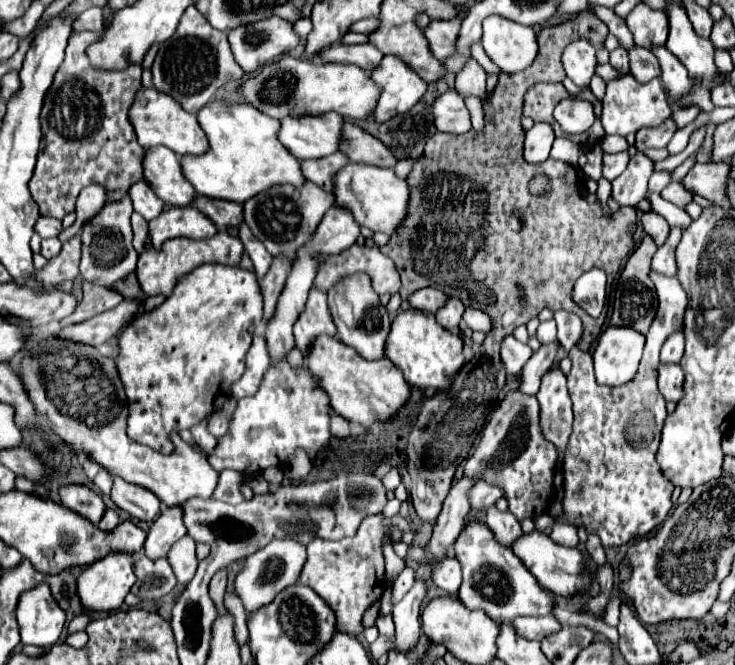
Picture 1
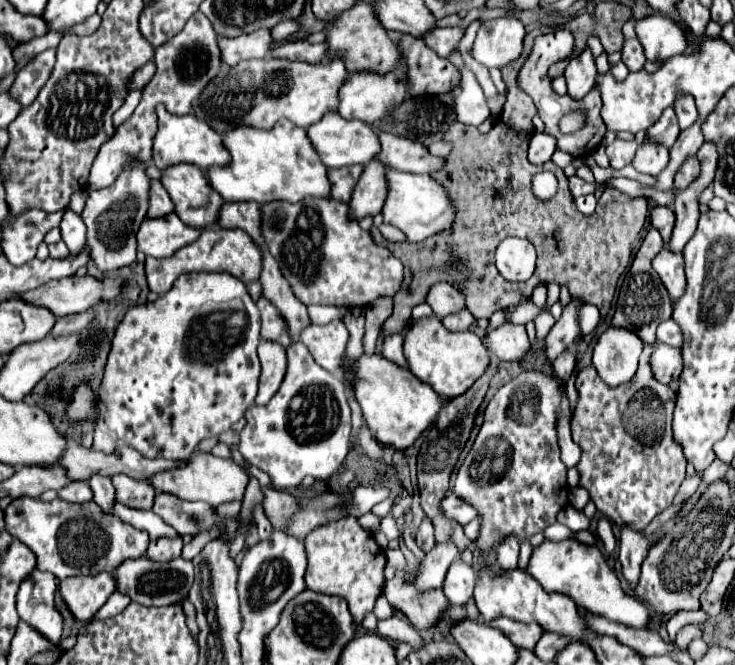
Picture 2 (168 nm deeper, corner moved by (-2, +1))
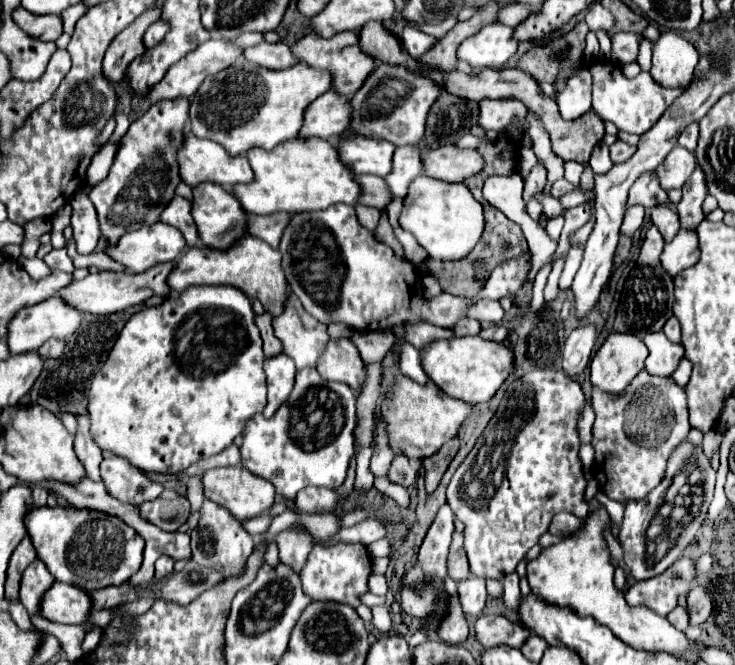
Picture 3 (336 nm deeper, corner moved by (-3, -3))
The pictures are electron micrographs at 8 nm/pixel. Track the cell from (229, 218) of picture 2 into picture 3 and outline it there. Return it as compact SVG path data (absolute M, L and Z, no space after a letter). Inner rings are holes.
M276 212L276 214L268 214L268 216L248 214L246 232L250 236L256 236L256 238L268 242L272 248L278 248L286 222L288 222L288 212Z

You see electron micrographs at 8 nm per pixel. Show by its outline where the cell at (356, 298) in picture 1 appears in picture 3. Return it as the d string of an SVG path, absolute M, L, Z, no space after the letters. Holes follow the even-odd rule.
M402 344L400 346L400 358L398 358L398 368L404 376L412 378L418 384L426 384L428 376L424 376L424 370L420 368L420 354L414 346Z

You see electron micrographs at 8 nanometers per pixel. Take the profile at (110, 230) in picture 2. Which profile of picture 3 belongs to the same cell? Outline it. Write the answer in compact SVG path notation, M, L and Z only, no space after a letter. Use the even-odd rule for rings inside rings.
M186 98L160 100L142 118L132 122L128 132L122 136L108 176L90 192L90 200L98 214L100 232L108 246L116 246L118 238L126 232L132 232L146 222L156 222L160 212L168 206L168 200L172 200L174 188L180 182L176 144L180 144L180 130L184 130L186 120ZM170 134L174 138L170 138Z

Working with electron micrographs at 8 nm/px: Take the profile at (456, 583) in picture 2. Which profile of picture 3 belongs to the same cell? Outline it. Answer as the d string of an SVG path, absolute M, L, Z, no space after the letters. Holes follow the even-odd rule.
M470 576L468 580L460 580L458 582L458 596L460 596L460 604L462 610L470 616L478 616L484 610L486 604L486 584L482 578Z

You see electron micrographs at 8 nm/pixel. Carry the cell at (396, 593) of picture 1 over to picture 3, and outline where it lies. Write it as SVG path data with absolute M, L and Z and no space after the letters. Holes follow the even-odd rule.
M448 504L440 506L434 522L430 524L426 538L420 546L418 552L418 566L406 574L406 580L402 584L400 592L400 606L404 612L410 616L426 616L446 594L444 590L444 578L446 578L446 556L448 556L448 546L450 538L454 532L454 512L450 510Z

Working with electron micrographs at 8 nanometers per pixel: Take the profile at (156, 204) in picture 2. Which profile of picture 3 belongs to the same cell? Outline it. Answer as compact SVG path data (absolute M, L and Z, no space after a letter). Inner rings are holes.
M174 196L170 200L170 204L164 208L164 212L160 214L160 220L178 228L184 234L188 246L200 244L200 238L196 236L196 224L190 216L190 200L186 200L182 196Z

